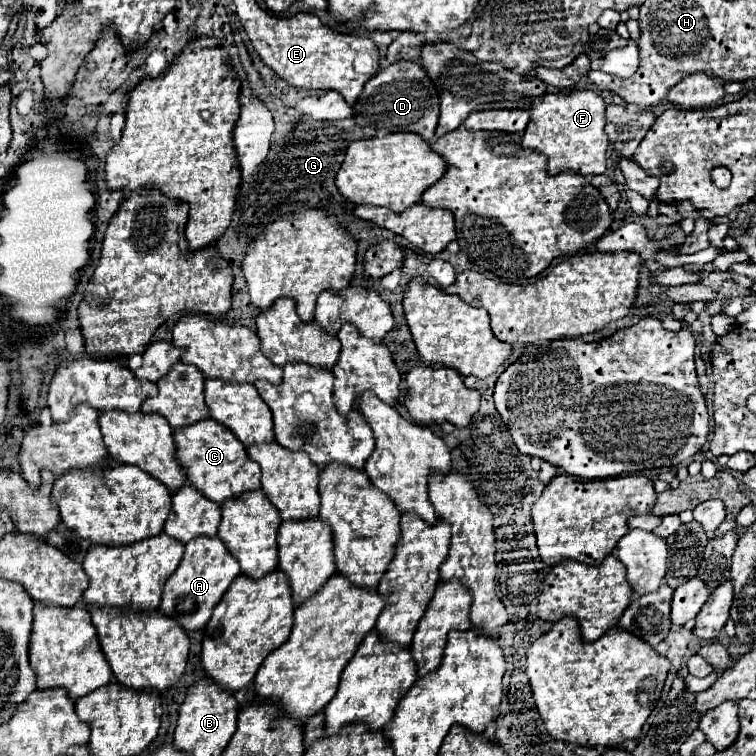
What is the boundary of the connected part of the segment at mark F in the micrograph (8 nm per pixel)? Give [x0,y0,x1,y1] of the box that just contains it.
[523,89,607,175]

